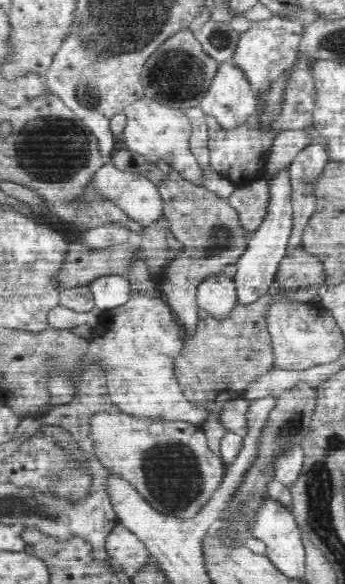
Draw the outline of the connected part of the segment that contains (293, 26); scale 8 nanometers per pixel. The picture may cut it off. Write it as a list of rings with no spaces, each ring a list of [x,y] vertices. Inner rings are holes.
[[[272,16],[251,23],[249,29],[241,33],[231,63],[244,70],[255,96],[258,91],[270,89],[270,83],[296,63],[303,31],[302,23],[297,20]]]

